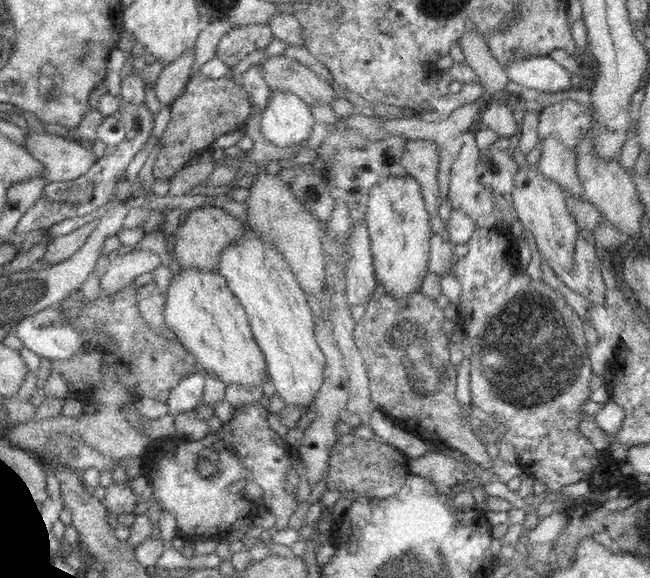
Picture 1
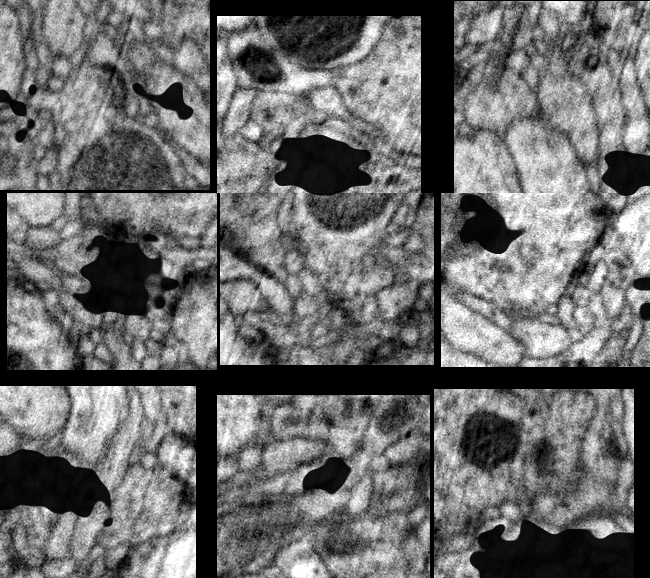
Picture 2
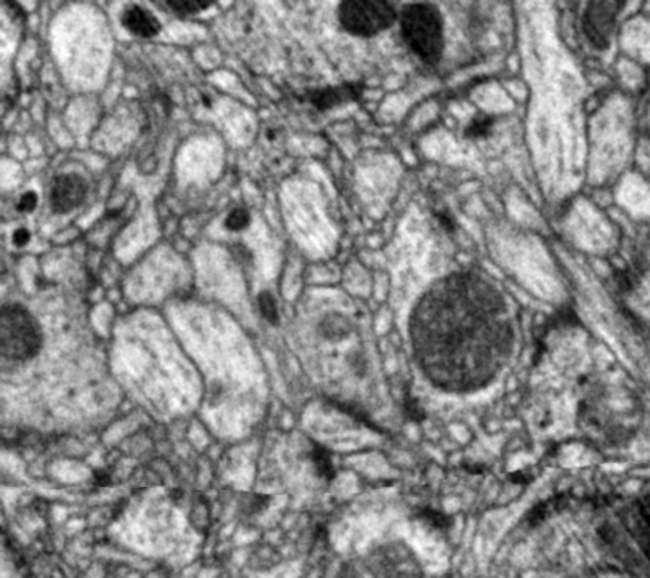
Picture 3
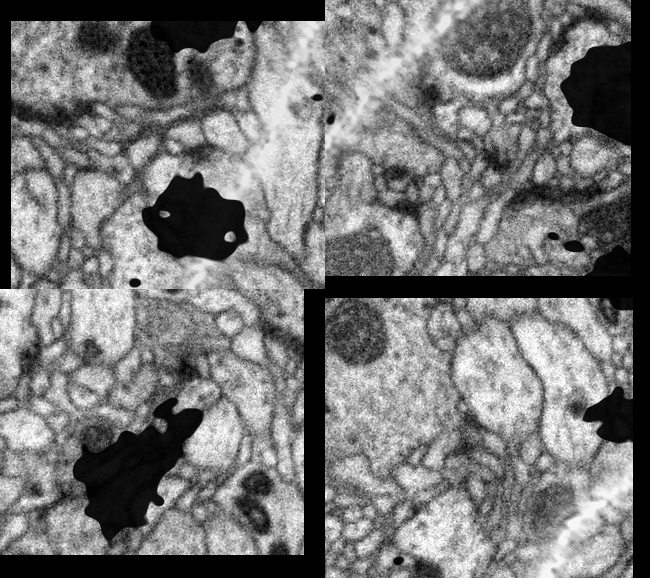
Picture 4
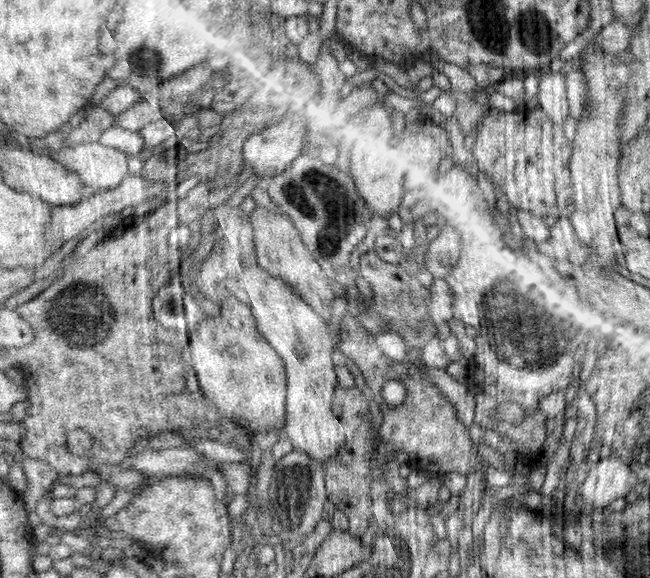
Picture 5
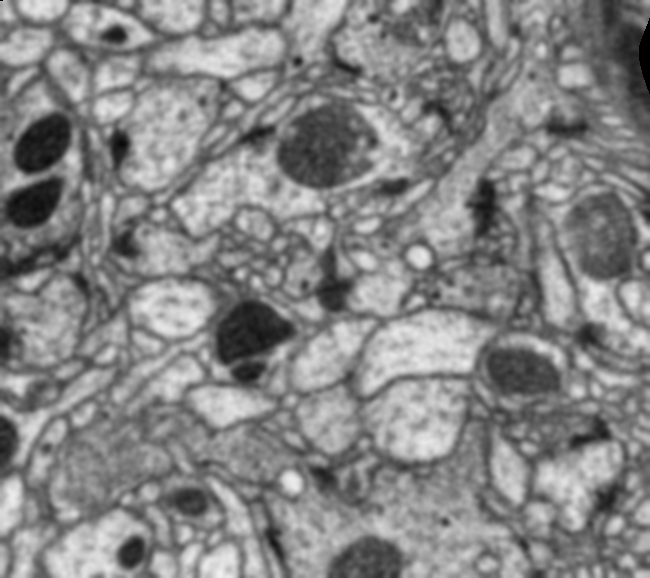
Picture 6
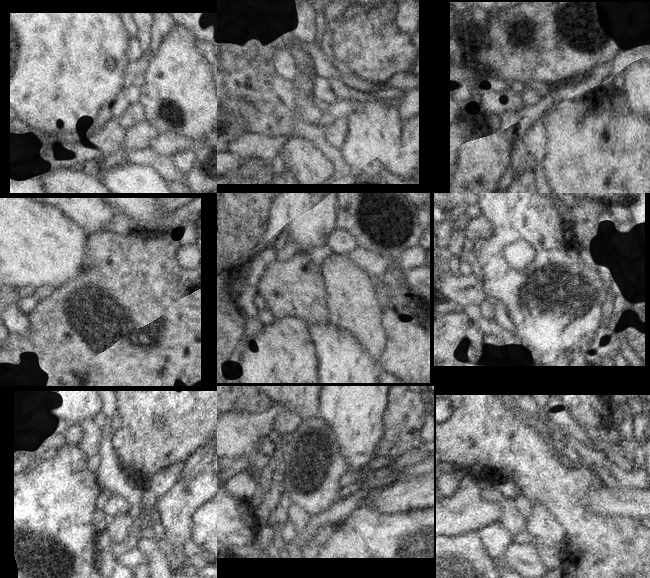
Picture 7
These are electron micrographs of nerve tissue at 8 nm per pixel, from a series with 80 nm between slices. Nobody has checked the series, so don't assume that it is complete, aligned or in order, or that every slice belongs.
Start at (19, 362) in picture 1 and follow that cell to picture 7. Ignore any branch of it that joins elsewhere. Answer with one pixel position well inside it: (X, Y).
(70, 395)

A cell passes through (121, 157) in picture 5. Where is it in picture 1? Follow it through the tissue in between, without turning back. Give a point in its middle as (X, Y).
(65, 161)

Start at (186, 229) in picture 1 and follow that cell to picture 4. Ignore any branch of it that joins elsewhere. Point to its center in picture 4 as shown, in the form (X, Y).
(179, 545)

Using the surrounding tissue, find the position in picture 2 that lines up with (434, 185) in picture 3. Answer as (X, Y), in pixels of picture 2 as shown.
(115, 37)

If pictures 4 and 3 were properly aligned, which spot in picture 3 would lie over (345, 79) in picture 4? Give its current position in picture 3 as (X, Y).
(333, 379)

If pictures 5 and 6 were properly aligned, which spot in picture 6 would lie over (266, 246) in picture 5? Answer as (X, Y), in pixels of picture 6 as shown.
(318, 379)

